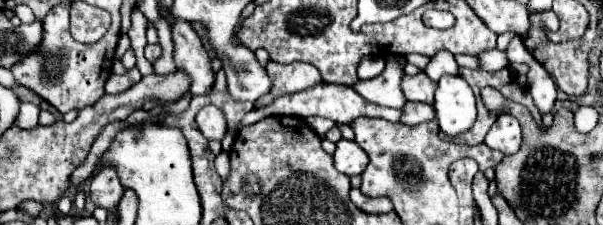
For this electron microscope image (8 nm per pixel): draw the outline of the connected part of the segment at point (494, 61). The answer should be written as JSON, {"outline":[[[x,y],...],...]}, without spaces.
{"outline":[[[492,49],[492,51],[484,51],[478,57],[478,63],[484,71],[500,71],[504,67],[508,67],[508,57],[504,51],[498,51],[498,49]]]}

